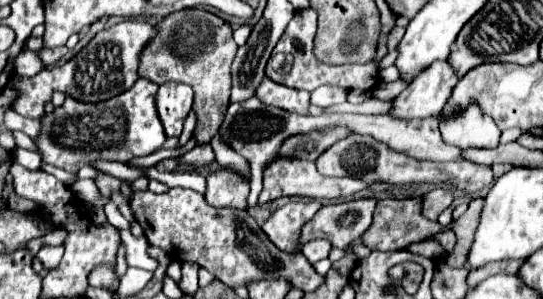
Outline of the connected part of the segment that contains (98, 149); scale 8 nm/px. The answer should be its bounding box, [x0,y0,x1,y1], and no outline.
[36,77,166,173]

